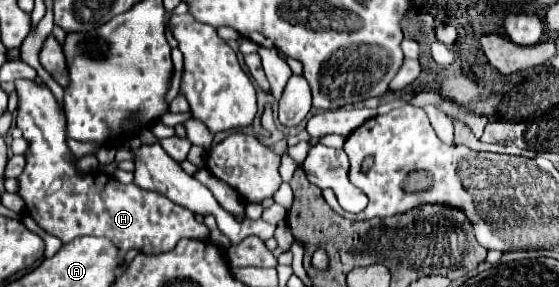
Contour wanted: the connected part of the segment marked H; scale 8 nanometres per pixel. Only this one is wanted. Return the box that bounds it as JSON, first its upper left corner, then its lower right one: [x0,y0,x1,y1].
[17,80,211,254]

